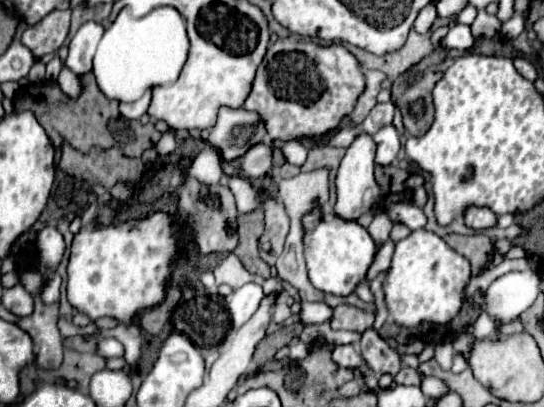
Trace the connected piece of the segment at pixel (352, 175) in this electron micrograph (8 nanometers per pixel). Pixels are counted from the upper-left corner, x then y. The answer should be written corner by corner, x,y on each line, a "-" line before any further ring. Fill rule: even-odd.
369,135
357,137
347,149
335,179
337,201
333,205
333,215
343,215
343,219
357,219
367,213
379,201
379,183
375,183
375,143

